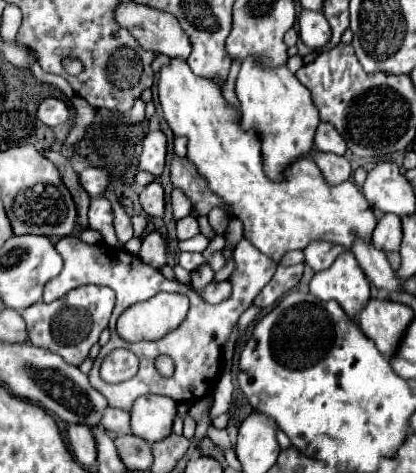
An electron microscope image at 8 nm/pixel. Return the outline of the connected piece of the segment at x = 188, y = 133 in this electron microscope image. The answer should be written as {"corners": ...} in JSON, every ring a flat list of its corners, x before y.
{"corners":[[170,59,168,65,164,65,158,73,158,97,164,111,164,119,168,121,174,135,188,137,188,159,198,167,200,175,208,181,208,187,224,199,234,211,234,215,244,223,244,237,260,249,264,255,272,257,276,263,282,259,286,251,292,249,304,249,310,241,322,239,336,245,342,245,344,249,352,249,356,239,362,239,366,243,372,241,372,233,376,229,376,217,368,201,362,197,360,189,354,185,354,181,346,179,342,185,330,185,322,171,310,161,310,157,300,157,296,163,290,165,286,171,286,181,274,183,270,181,262,171,262,153,260,153,260,139,254,135,254,131,242,131,238,123,238,115,232,107,226,105,220,87,214,85,214,81,194,75,184,59]]}

